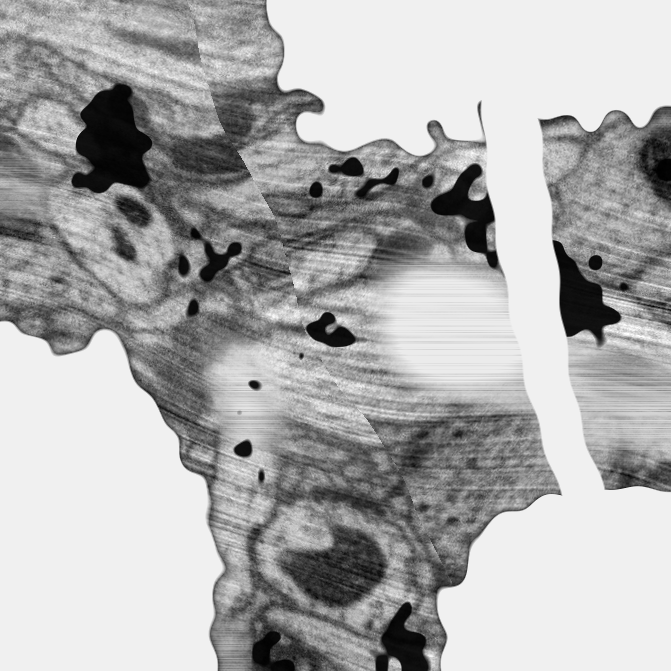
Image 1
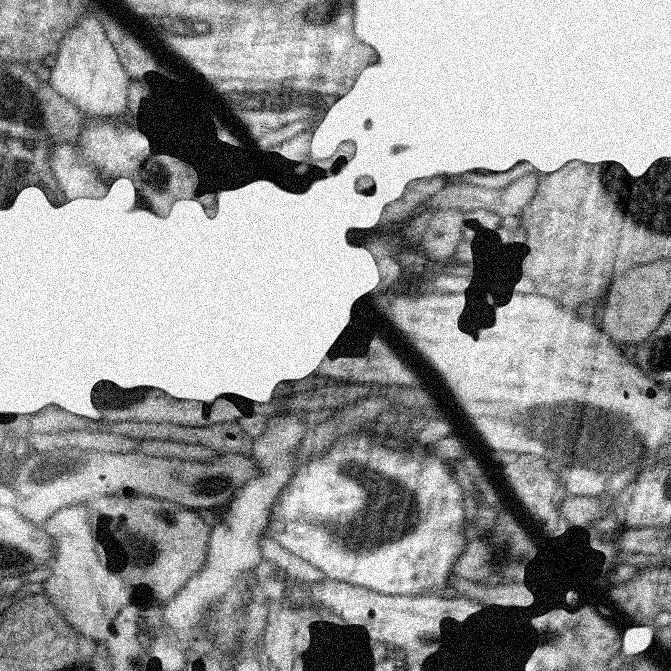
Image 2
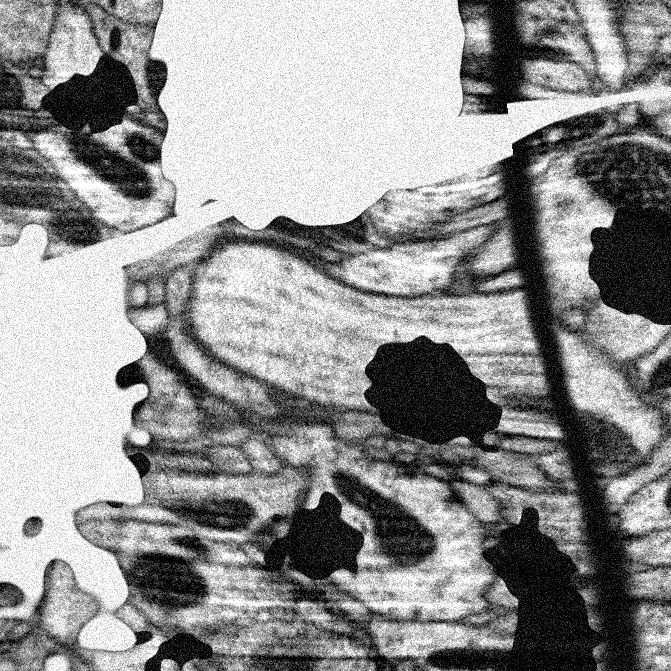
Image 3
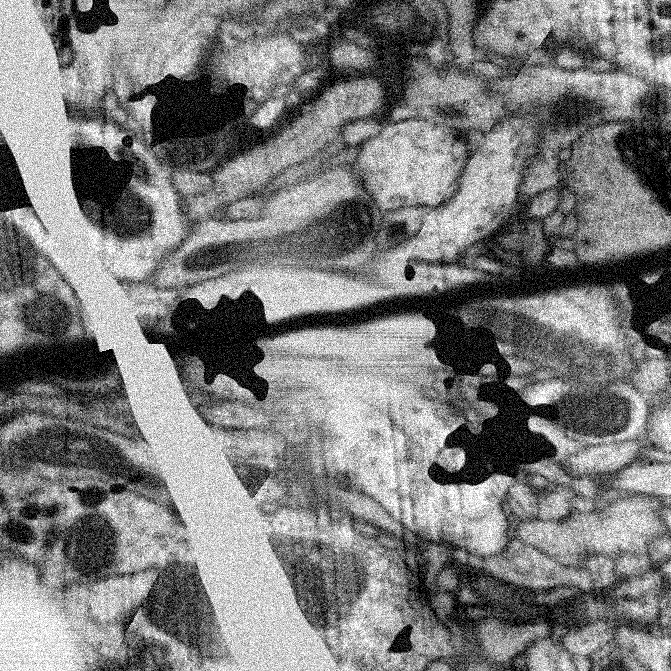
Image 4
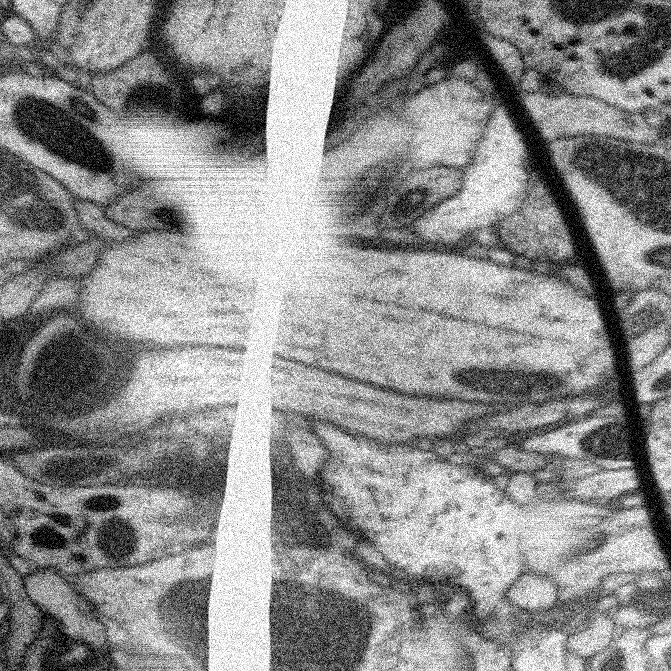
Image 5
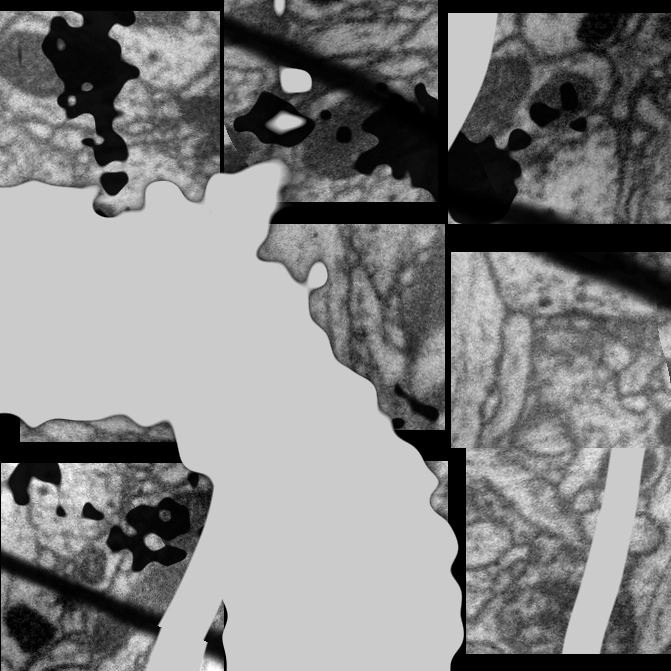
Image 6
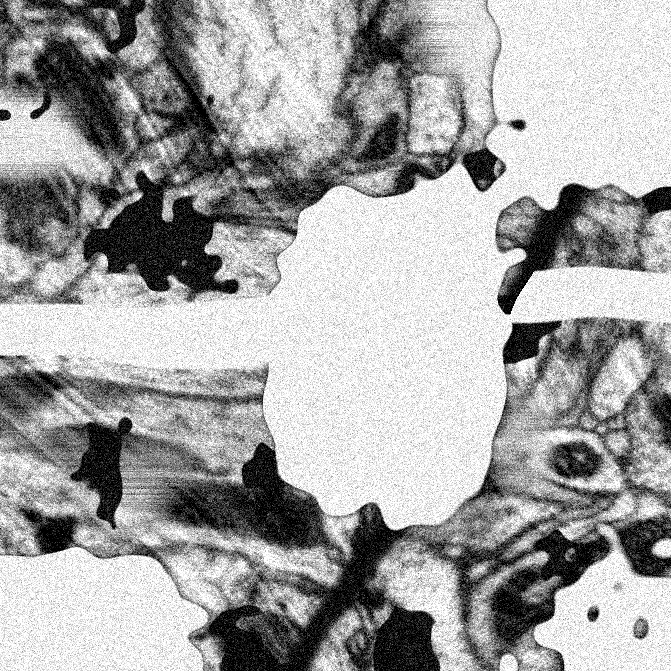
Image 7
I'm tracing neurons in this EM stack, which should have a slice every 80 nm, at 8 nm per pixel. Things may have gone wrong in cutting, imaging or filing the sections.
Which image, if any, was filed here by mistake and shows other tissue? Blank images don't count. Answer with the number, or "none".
6

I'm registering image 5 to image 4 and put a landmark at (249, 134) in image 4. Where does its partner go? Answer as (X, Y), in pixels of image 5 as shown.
(222, 91)

